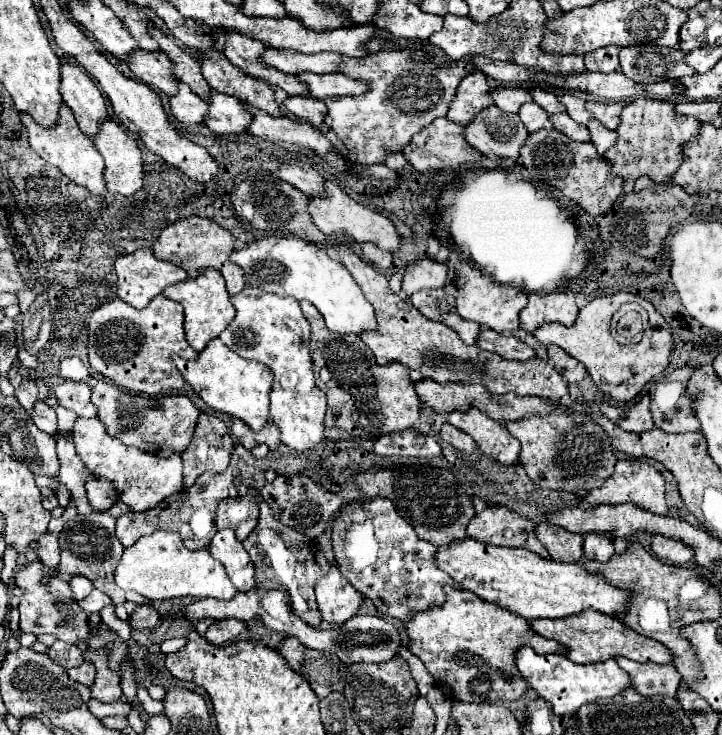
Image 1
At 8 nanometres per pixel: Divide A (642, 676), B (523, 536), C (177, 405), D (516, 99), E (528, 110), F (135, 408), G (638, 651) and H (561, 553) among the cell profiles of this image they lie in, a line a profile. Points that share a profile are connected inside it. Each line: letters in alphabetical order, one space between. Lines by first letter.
A
B
C F
D
E
G
H

